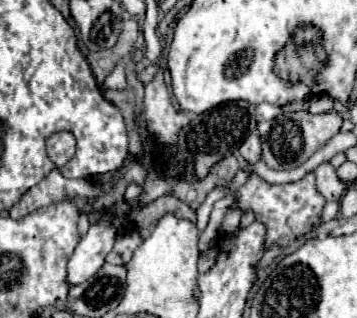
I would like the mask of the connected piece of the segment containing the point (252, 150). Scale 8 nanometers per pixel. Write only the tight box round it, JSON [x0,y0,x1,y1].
[239,132,261,162]

